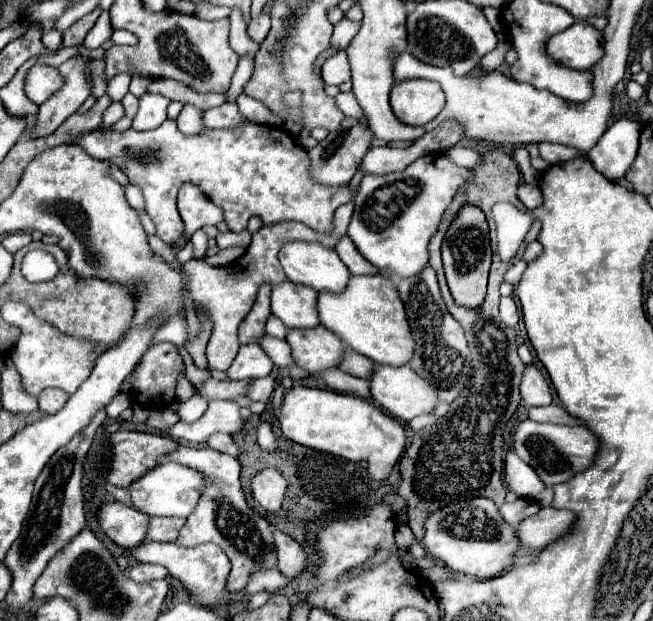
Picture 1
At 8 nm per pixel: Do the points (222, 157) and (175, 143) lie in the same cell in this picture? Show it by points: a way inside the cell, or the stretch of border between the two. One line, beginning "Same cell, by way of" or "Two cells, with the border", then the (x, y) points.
Same cell, by way of (199, 154)

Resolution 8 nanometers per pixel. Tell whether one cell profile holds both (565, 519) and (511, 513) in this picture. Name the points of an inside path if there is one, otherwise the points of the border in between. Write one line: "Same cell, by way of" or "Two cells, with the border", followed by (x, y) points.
Two cells, with the border (514, 527), (517, 526), (519, 522), (522, 522), (523, 520), (526, 520), (527, 518), (530, 518), (531, 516), (537, 514), (540, 508)

